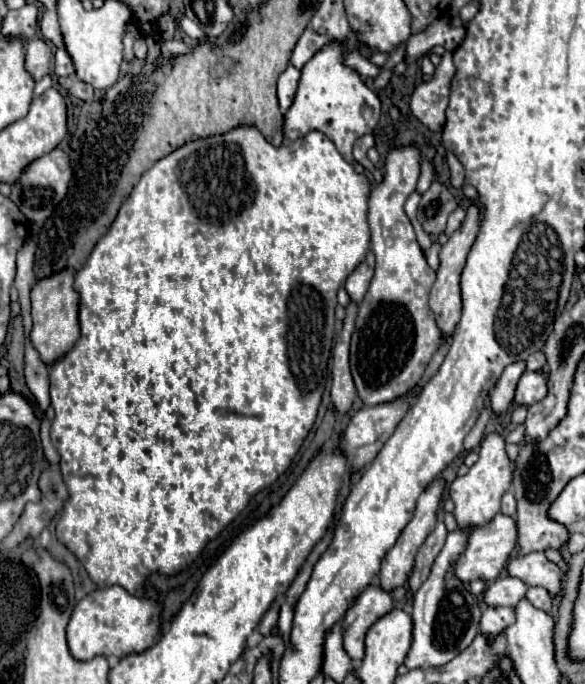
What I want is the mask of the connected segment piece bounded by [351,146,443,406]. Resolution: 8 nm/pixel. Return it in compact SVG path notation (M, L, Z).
M415 146L393 148L387 154L385 178L369 196L367 222L371 228L371 250L375 254L375 276L359 304L351 340L351 374L365 406L391 402L411 390L421 380L443 340L443 332L427 304L435 270L427 264L411 220L403 210L405 200L415 192L417 178L419 150Z

